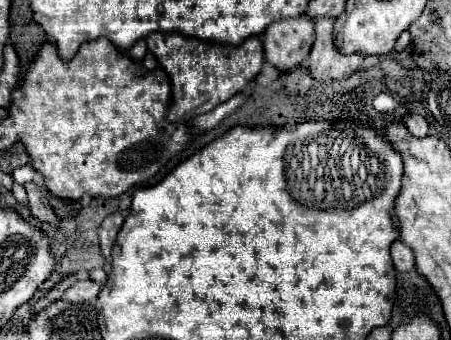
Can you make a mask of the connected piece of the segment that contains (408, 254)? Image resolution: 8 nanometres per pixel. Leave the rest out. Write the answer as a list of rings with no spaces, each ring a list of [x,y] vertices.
[[[399,239],[391,245],[391,259],[393,259],[393,265],[395,265],[397,271],[411,271],[415,267],[415,259],[413,259],[411,247],[407,247]]]

